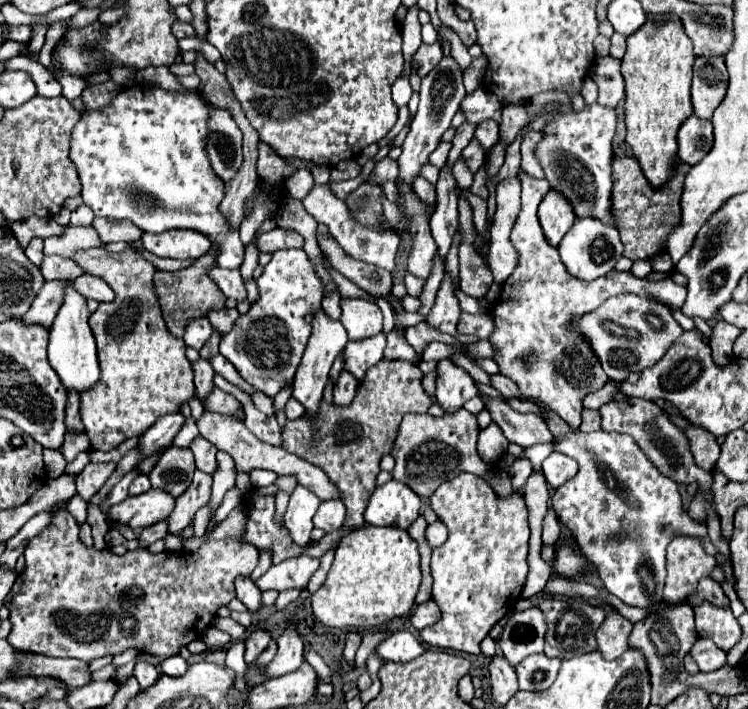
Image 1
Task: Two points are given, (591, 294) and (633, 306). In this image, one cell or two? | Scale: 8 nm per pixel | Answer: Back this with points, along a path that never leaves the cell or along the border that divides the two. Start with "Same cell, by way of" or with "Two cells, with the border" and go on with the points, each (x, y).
Two cells, with the border (587, 314), (596, 311), (604, 302), (607, 302), (607, 299), (615, 298), (617, 295), (633, 294), (652, 302)

